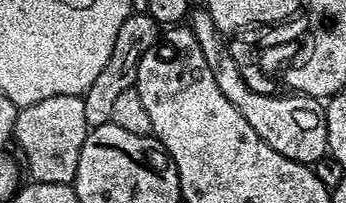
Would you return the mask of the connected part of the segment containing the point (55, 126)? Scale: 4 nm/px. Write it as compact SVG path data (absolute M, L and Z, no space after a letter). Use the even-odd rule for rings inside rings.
M58 94L54 98L42 98L34 106L26 106L16 113L16 147L33 181L38 184L72 184L78 174L78 154L82 154L82 142L86 142L90 129L86 122L86 106L83 96Z

